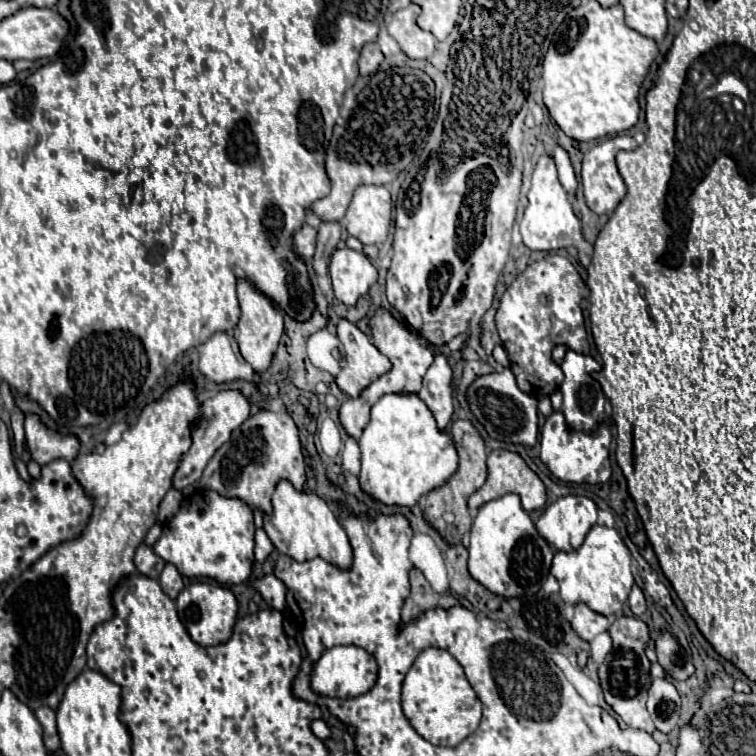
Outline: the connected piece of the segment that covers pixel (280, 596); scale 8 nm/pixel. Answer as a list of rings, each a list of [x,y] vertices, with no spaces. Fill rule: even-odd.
[[[269,574],[261,579],[250,581],[250,587],[257,589],[264,601],[272,608],[283,611],[286,608],[285,585],[274,574]]]

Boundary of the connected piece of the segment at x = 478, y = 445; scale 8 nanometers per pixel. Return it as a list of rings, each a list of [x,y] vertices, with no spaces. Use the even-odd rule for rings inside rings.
[[[458,419],[452,423],[450,433],[454,437],[454,443],[458,445],[458,455],[460,455],[460,465],[456,469],[456,473],[442,485],[436,487],[428,493],[426,497],[426,507],[424,507],[424,515],[426,519],[440,531],[440,535],[456,545],[460,543],[462,535],[472,527],[472,517],[468,511],[468,497],[480,489],[488,477],[488,465],[486,465],[486,443],[480,435],[480,431],[468,421],[468,419]]]

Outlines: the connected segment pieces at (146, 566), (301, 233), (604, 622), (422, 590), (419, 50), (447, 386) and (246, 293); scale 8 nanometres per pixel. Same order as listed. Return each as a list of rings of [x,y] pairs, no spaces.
[[[140,543],[140,547],[136,549],[136,555],[134,555],[134,565],[136,569],[142,573],[142,575],[148,575],[148,577],[160,577],[162,569],[164,569],[164,561],[162,557],[158,557],[152,547],[148,547],[146,543]]]
[[[304,225],[302,229],[298,229],[292,235],[292,245],[294,245],[294,253],[300,259],[312,257],[314,255],[314,247],[316,247],[316,229],[310,225]]]
[[[578,603],[574,607],[574,617],[572,617],[572,627],[574,631],[584,639],[584,641],[592,641],[596,635],[600,635],[602,631],[606,631],[610,627],[608,619],[596,611],[592,611],[588,605]]]
[[[412,569],[410,571],[410,597],[406,599],[404,607],[402,607],[402,623],[408,623],[412,619],[416,619],[418,615],[422,615],[426,609],[432,607],[444,607],[450,609],[454,605],[458,605],[458,597],[452,593],[436,593],[430,583],[426,581],[426,577],[422,575],[420,569]]]
[[[410,3],[406,9],[400,9],[392,15],[386,29],[410,59],[430,59],[434,55],[436,37],[418,27],[418,13],[418,5]]]
[[[438,353],[434,357],[434,363],[426,373],[418,395],[426,401],[426,405],[430,405],[430,411],[434,413],[438,425],[446,429],[454,413],[454,407],[452,407],[452,367],[444,353]]]
[[[238,279],[238,301],[240,301],[240,309],[242,309],[242,315],[238,321],[238,337],[236,337],[236,341],[240,345],[240,353],[256,373],[262,373],[270,367],[272,355],[282,337],[284,315],[282,315],[282,309],[270,297],[256,291],[252,281],[248,281],[248,279]]]

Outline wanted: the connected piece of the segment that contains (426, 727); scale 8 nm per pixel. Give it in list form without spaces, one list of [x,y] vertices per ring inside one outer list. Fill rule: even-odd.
[[[436,647],[424,649],[406,673],[402,685],[402,707],[410,725],[426,741],[442,747],[452,747],[464,741],[474,733],[482,717],[482,703],[466,681],[460,663],[450,653]]]

